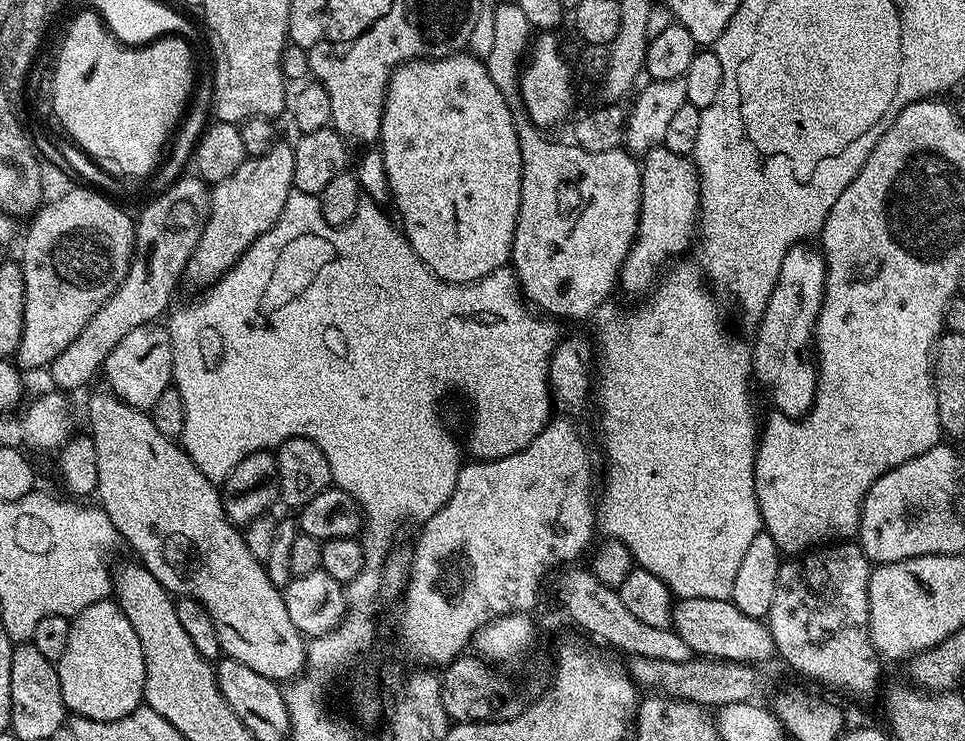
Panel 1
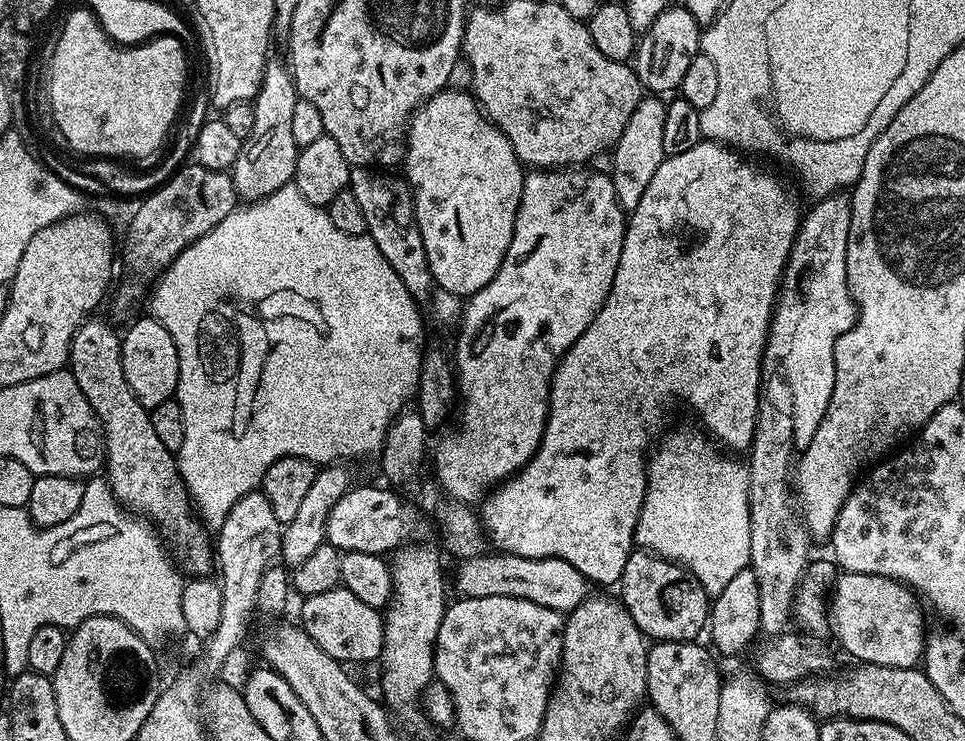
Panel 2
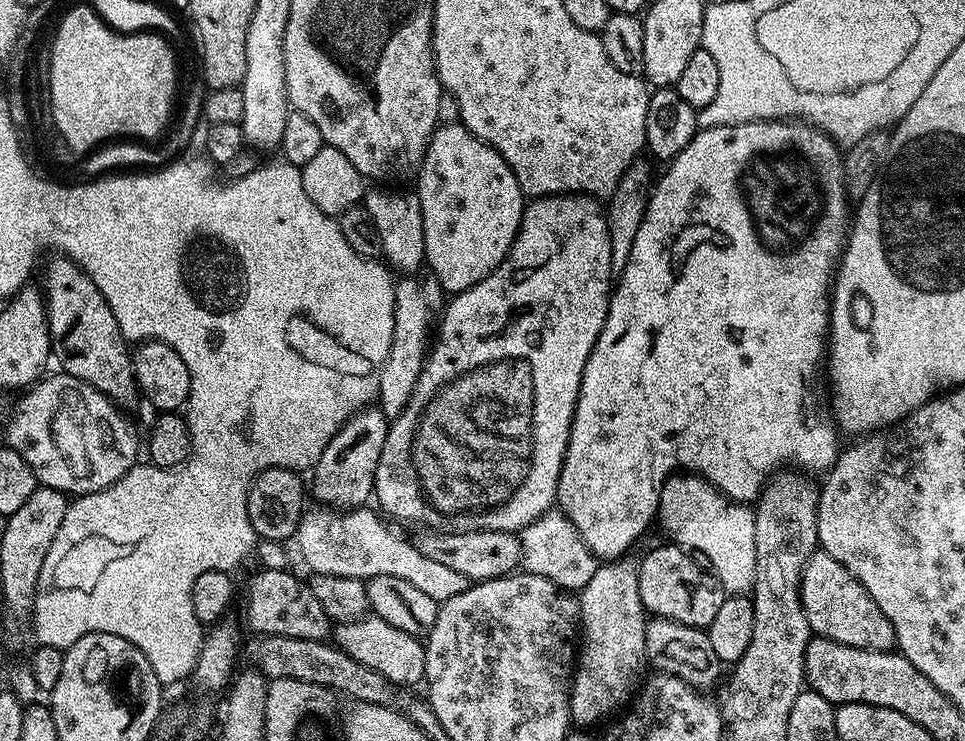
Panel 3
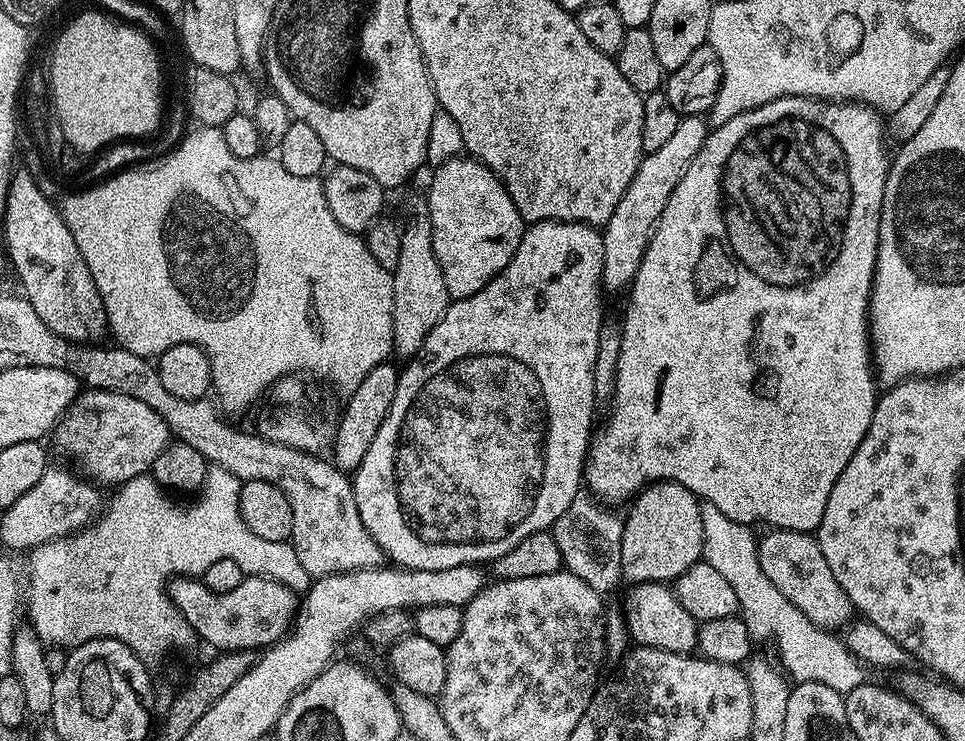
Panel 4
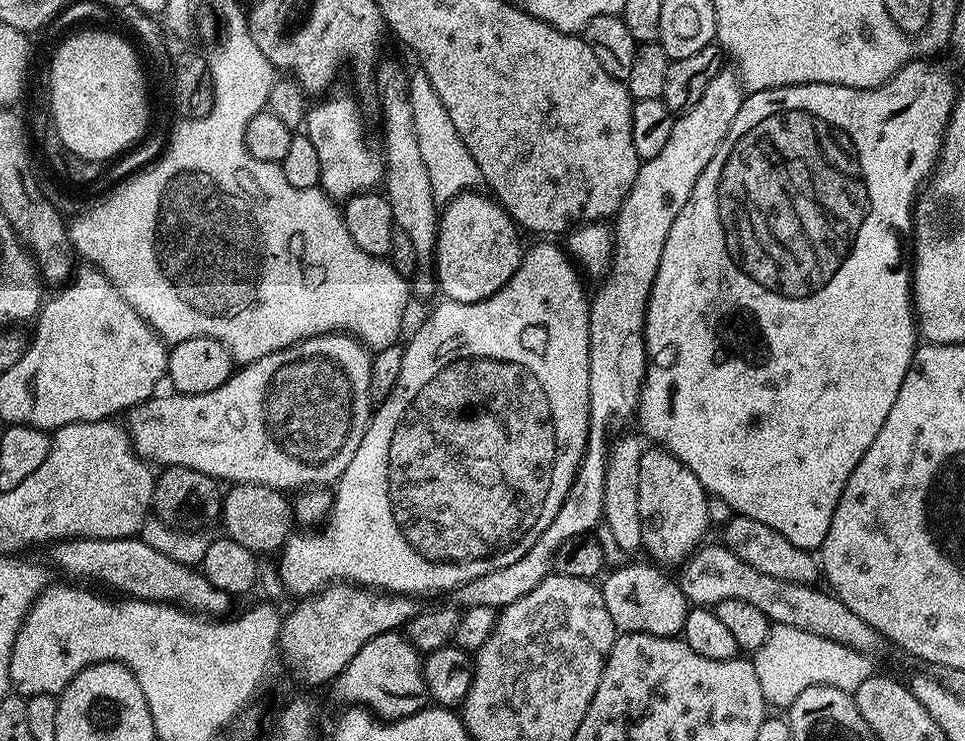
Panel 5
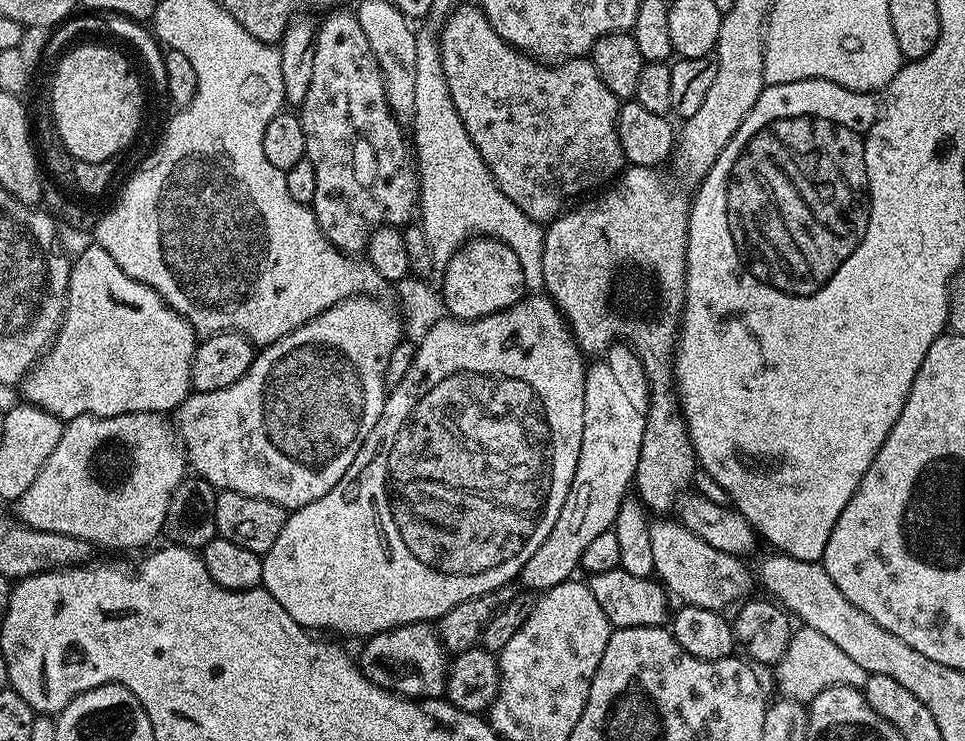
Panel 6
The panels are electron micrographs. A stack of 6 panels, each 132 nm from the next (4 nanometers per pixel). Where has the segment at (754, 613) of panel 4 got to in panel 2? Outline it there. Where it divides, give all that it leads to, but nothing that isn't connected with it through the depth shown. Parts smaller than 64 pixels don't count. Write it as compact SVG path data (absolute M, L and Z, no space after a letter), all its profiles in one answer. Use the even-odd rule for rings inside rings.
M680 428L672 432L648 457L648 485L642 502L642 510L638 514L638 526L636 527L636 544L641 549L654 552L663 560L673 560L693 572L702 582L702 586L708 592L709 597L715 598L726 590L731 580L736 577L742 569L749 567L752 563L750 558L750 478L748 477L748 466L743 459L731 460L729 453L722 450L721 445L715 439L709 438L703 431L695 432L692 428Z

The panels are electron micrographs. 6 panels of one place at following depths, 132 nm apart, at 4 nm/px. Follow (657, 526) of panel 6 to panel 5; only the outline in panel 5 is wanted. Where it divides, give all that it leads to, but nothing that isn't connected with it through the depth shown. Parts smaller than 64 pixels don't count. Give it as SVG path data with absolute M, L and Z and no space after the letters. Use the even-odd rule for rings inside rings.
M716 544L697 548L679 569L678 583L685 598L693 605L715 606L726 598L742 598L750 602L750 606L758 606L772 624L794 626L794 630L818 634L855 652L872 654L879 650L882 645L880 632L874 630L870 622L862 622L862 618L858 618L858 614L854 614L854 610L850 610L831 591L819 592L819 587L810 584L791 584L782 578L770 578L770 574L746 566L746 562L742 562L742 558L735 556L729 548Z

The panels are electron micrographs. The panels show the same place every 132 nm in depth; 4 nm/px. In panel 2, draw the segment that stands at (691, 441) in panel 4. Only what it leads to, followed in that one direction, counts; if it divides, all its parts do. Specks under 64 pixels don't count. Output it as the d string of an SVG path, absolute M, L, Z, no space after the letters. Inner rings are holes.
M713 143L711 148L712 156L665 156L662 166L658 166L653 180L650 181L650 186L646 186L642 193L642 202L638 202L638 206L631 209L624 230L622 258L618 258L618 274L614 274L614 286L610 286L610 294L594 322L586 326L574 346L566 349L564 357L556 366L555 374L552 375L548 390L548 422L536 455L515 476L509 476L503 481L502 486L493 487L479 509L478 516L482 521L483 531L491 543L492 540L496 543L493 545L499 551L539 560L562 558L570 562L570 566L577 568L593 585L619 585L622 570L626 570L626 558L630 558L636 544L638 514L642 510L648 485L648 457L653 447L652 435L663 426L668 407L675 400L688 400L689 406L700 415L701 422L705 424L703 427L725 449L751 448L760 401L760 367L764 364L768 327L772 321L772 309L776 307L776 294L780 291L784 267L794 238L800 231L802 207L800 208L800 200L796 197L797 189L787 188L770 169L755 164L752 161L755 159L741 154L735 148L729 148L726 144Z

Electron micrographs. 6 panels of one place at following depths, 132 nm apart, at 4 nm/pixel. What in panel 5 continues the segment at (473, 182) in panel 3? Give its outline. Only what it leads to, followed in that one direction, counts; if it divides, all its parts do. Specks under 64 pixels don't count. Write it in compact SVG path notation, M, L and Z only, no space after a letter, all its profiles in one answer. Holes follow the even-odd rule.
M460 192L443 205L436 225L434 275L439 291L454 302L482 302L490 298L518 270L522 247L516 223L491 195Z

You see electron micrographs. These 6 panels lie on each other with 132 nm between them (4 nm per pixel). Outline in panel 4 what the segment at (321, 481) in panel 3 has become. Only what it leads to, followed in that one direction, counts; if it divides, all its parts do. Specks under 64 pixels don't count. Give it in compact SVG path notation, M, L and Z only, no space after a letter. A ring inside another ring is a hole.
M392 362L374 366L374 370L370 370L370 374L366 374L366 378L362 378L362 382L358 382L356 389L345 399L348 401L344 404L344 413L342 411L339 413L336 441L330 449L331 459L341 472L355 473L362 458L366 458L366 450L370 450L370 442L374 442L374 438L378 434L378 426L382 426L382 422L394 402L399 377L400 372L392 365Z

